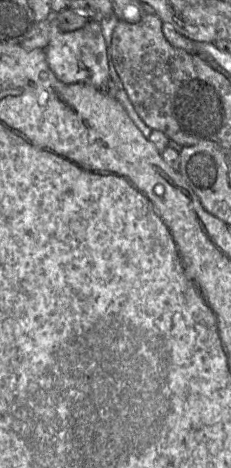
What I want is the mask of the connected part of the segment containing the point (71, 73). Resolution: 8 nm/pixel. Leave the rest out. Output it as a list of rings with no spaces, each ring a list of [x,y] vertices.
[[[50,17],[50,41],[46,59],[54,75],[65,84],[81,83],[98,89],[110,79],[106,44],[97,20],[89,20],[76,31],[63,32],[57,27],[56,20]]]

